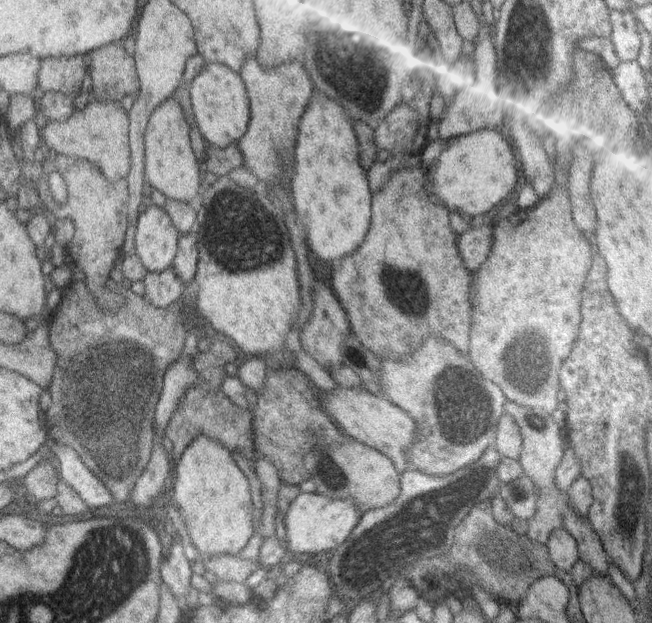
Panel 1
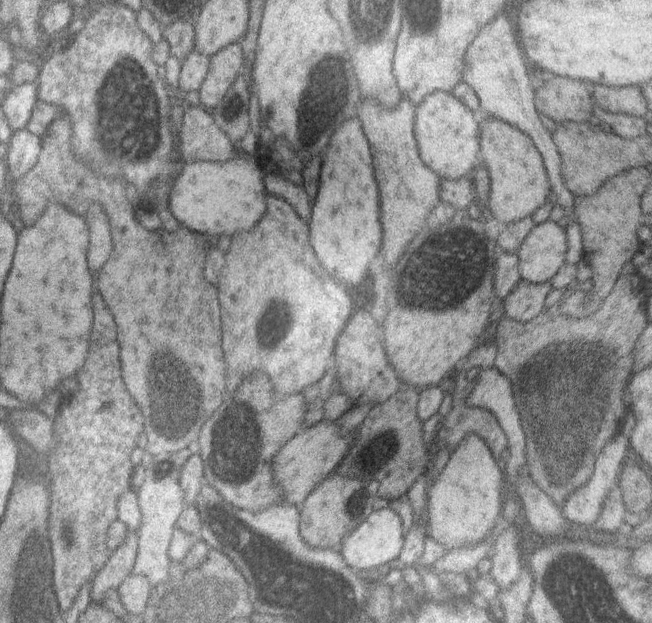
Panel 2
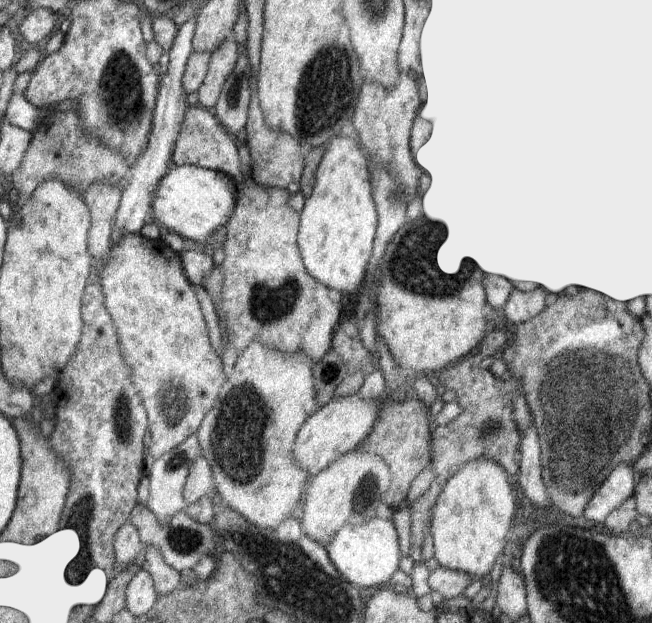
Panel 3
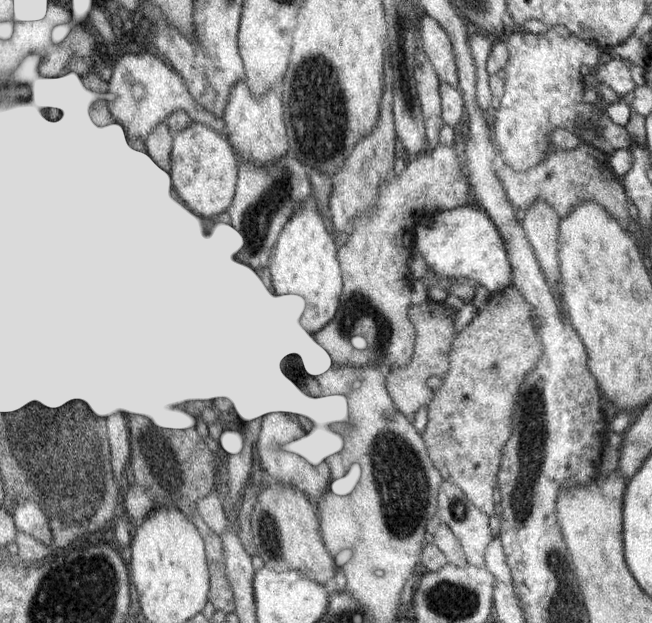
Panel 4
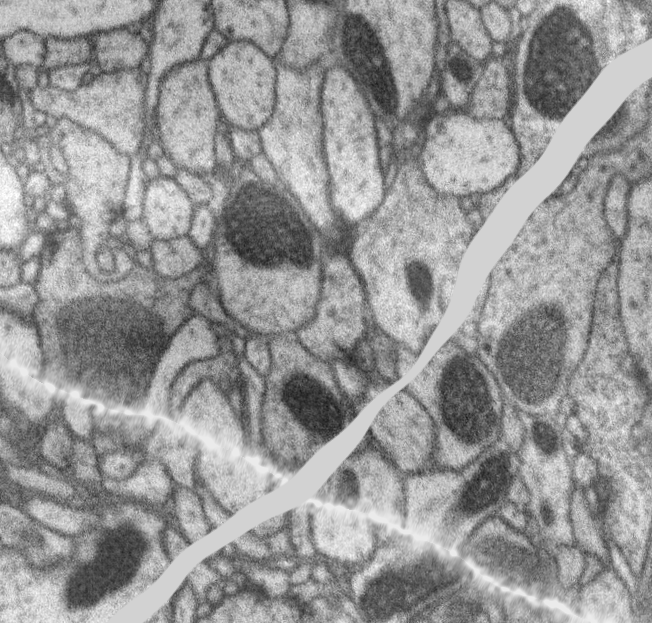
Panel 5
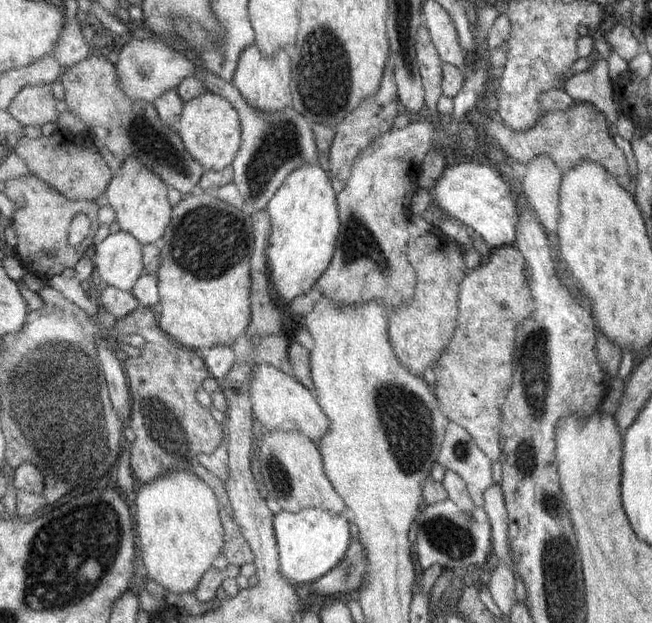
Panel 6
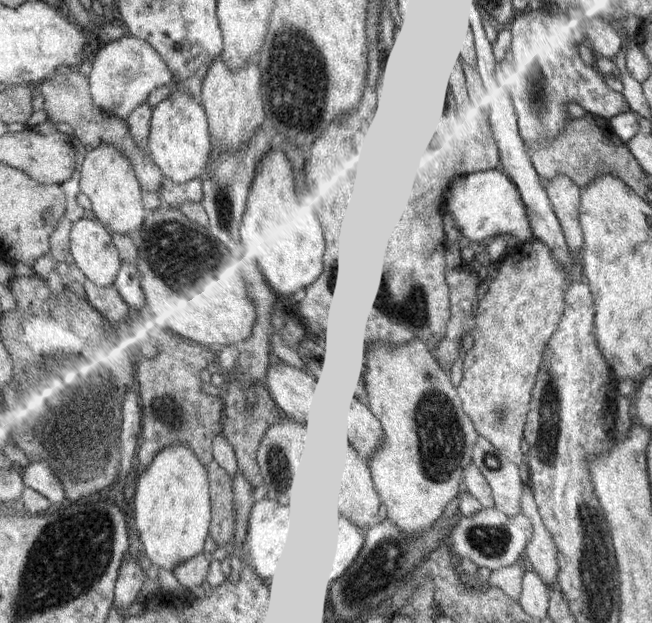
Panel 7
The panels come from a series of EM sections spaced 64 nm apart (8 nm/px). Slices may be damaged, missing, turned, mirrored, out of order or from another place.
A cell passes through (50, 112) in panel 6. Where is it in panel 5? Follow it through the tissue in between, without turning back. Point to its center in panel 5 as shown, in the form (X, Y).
(61, 53)

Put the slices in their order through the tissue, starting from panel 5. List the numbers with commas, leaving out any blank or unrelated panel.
5, 2, 1, 3, 7, 4, 6

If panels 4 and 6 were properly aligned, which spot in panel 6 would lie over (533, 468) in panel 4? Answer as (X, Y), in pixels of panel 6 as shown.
(538, 416)

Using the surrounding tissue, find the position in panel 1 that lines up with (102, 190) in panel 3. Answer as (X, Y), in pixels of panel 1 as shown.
(570, 146)

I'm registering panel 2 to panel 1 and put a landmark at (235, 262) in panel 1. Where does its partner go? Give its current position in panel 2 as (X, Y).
(451, 295)

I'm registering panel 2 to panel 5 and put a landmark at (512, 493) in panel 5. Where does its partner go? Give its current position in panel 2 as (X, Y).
(193, 527)

